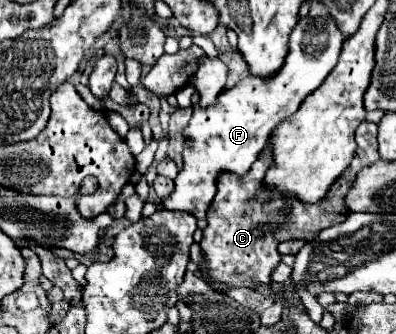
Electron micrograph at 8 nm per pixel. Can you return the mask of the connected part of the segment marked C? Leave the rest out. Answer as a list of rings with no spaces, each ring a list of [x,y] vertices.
[[[362,122],[358,126],[358,150],[350,168],[346,168],[344,174],[332,184],[326,198],[316,204],[302,204],[294,198],[280,198],[276,192],[272,194],[270,190],[266,190],[262,180],[254,180],[250,176],[240,178],[228,172],[222,174],[218,178],[216,198],[208,210],[208,226],[204,228],[204,238],[200,242],[200,250],[206,258],[206,270],[202,270],[202,276],[210,282],[210,286],[218,292],[226,292],[226,286],[254,288],[258,284],[270,284],[270,274],[280,264],[280,242],[290,238],[306,238],[308,242],[312,242],[320,234],[320,230],[344,222],[348,214],[344,196],[354,184],[356,174],[380,158],[376,148],[376,132],[378,126],[372,122]]]

